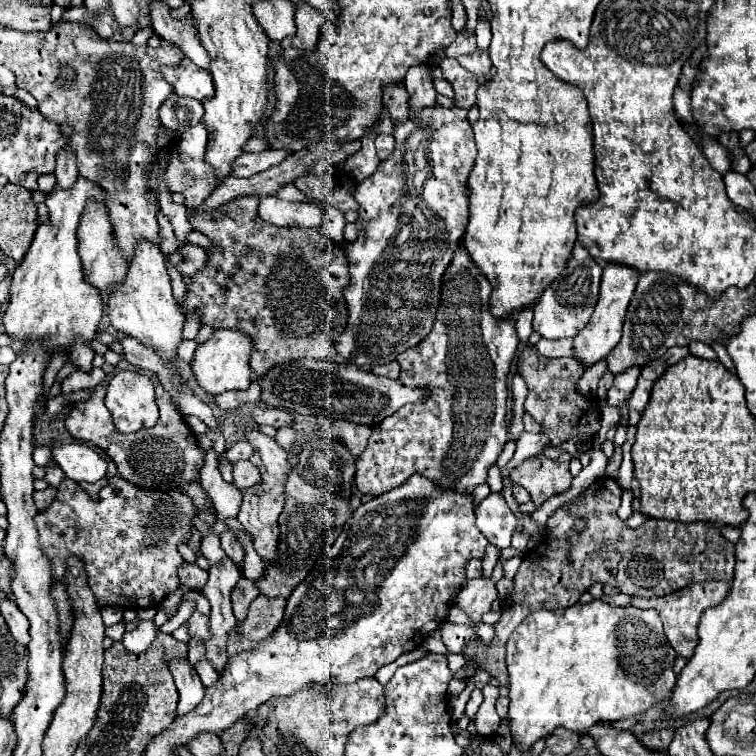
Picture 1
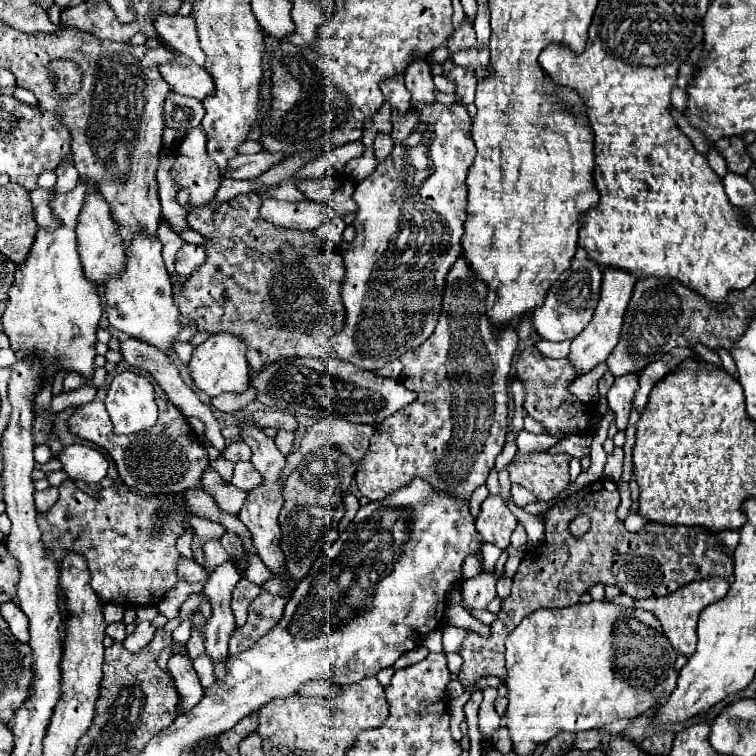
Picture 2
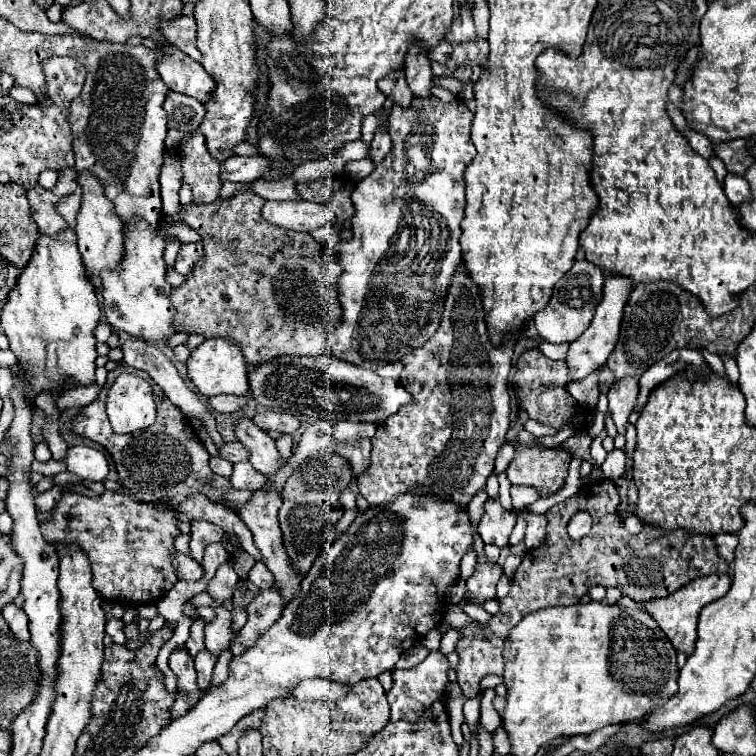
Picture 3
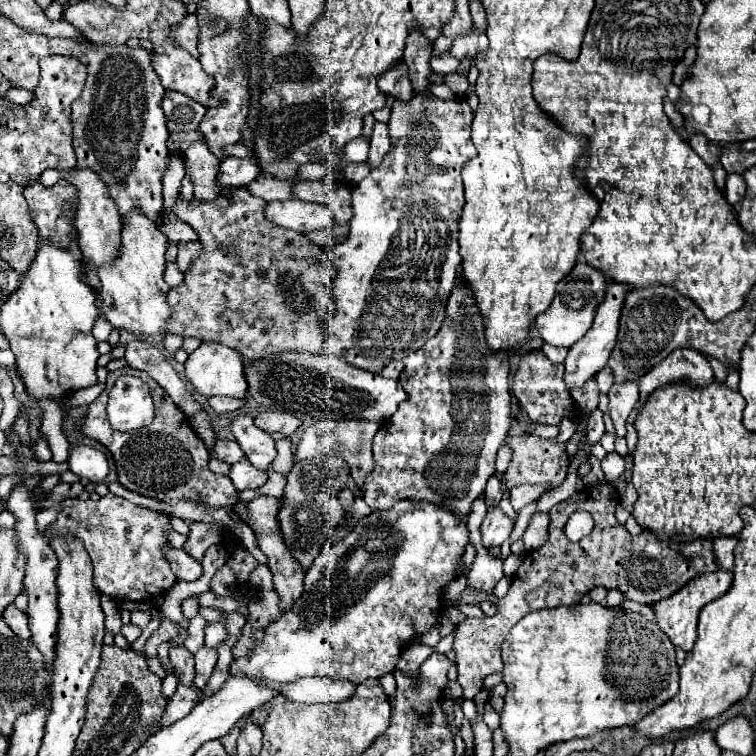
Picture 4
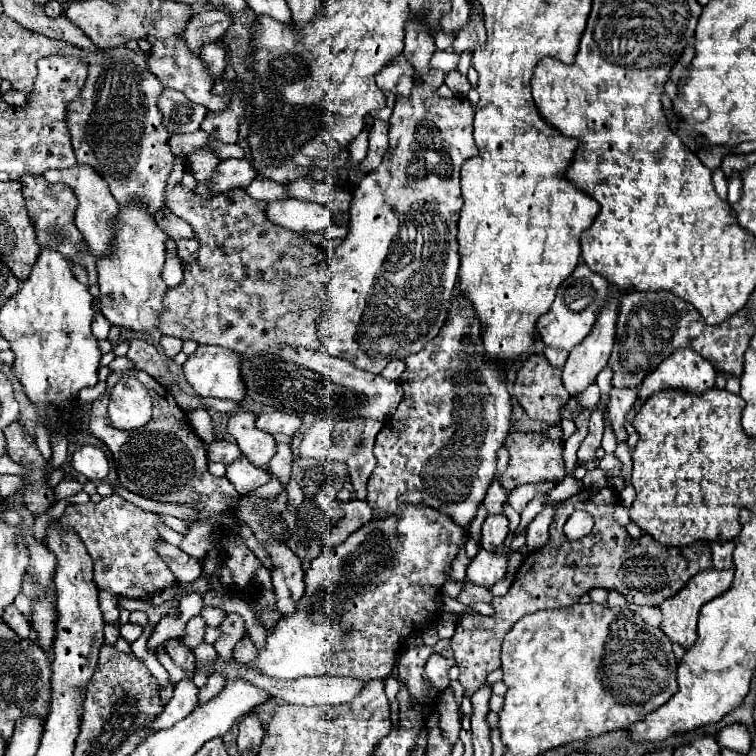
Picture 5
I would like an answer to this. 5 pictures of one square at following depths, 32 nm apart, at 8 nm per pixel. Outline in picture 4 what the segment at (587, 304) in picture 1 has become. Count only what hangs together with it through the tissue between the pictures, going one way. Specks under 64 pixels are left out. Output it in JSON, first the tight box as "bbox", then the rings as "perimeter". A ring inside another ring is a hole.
{"bbox":[536,266,606,348],"perimeter":[[[588,266],[586,278],[576,280],[576,278],[568,276],[566,280],[562,280],[558,284],[558,294],[552,300],[550,308],[536,318],[536,328],[538,328],[540,336],[544,338],[544,342],[548,342],[552,346],[572,348],[590,330],[596,310],[602,304],[604,296],[606,296],[606,278],[602,278],[602,274],[598,274],[598,270],[590,270],[590,266]]]}

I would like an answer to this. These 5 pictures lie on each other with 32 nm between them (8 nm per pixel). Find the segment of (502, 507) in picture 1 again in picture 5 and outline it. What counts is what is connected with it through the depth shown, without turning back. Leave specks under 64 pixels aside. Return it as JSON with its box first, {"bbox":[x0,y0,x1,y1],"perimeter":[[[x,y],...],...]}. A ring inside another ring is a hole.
{"bbox":[480,514,508,552],"perimeter":[[[496,514],[496,516],[488,516],[482,524],[482,538],[480,538],[480,546],[488,552],[494,552],[502,546],[502,542],[508,536],[508,520],[504,514]]]}

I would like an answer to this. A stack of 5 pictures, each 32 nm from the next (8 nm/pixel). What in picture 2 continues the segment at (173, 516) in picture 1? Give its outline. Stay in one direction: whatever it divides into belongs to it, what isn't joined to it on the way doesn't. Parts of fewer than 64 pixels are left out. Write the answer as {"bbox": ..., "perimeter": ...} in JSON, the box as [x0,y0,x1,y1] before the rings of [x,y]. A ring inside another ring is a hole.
{"bbox":[38,482,186,606],"perimeter":[[[64,482],[60,486],[58,502],[46,512],[38,514],[38,526],[42,532],[42,542],[50,548],[56,556],[56,562],[62,562],[62,554],[66,550],[76,550],[86,556],[88,568],[92,574],[92,588],[98,598],[108,602],[118,602],[122,606],[156,606],[178,582],[176,576],[176,562],[180,558],[176,550],[176,540],[184,534],[182,524],[186,522],[186,506],[184,500],[170,498],[140,498],[130,492],[128,486],[116,484],[112,488],[100,490],[98,496],[88,496],[74,482]]]}

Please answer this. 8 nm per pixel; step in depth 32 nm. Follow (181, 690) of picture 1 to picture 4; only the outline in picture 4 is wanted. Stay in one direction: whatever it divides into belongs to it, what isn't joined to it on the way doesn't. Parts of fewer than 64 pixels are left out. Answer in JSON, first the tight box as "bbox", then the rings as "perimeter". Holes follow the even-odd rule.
{"bbox":[170,646,194,686],"perimeter":[[[172,646],[170,648],[170,662],[176,670],[180,670],[180,682],[194,686],[194,656],[184,646]]]}

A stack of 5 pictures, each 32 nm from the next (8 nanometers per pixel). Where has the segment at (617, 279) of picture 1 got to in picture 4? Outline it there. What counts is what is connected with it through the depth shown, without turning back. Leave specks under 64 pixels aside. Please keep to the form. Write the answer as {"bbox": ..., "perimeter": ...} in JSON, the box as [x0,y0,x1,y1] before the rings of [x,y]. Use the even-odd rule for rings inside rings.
{"bbox":[564,282,628,390],"perimeter":[[[608,282],[608,290],[606,290],[606,300],[602,302],[602,306],[598,308],[598,314],[594,318],[592,328],[586,332],[586,338],[582,338],[582,342],[576,342],[574,348],[568,350],[566,362],[564,362],[564,382],[568,386],[568,390],[574,388],[582,388],[590,378],[594,378],[608,362],[608,356],[614,348],[614,338],[618,334],[618,314],[622,310],[622,296],[628,290],[622,290],[622,286],[614,286],[612,282]]]}

